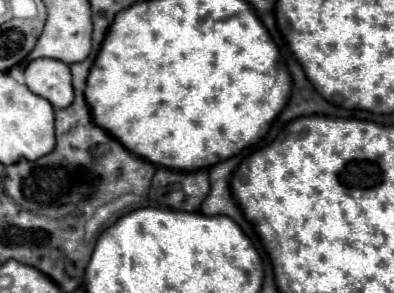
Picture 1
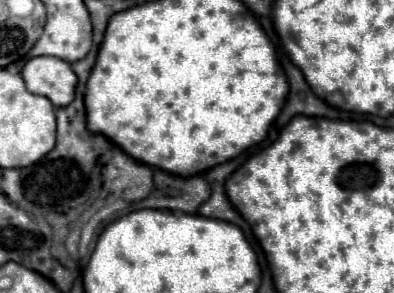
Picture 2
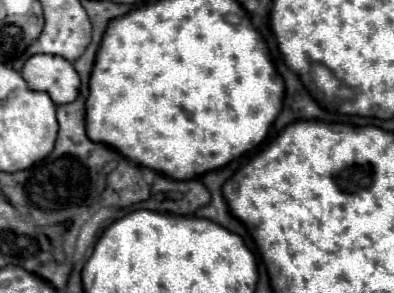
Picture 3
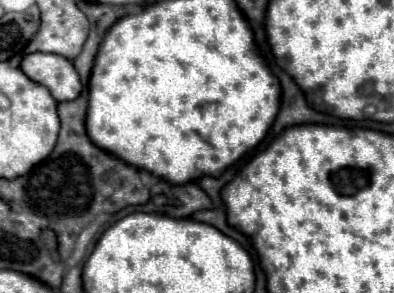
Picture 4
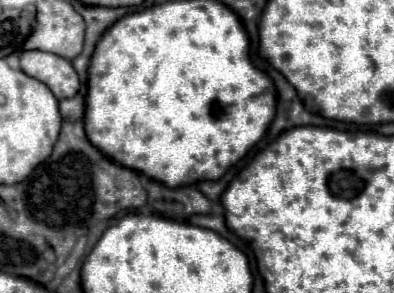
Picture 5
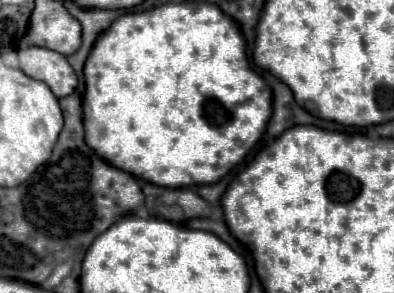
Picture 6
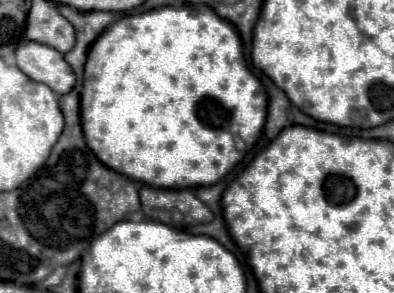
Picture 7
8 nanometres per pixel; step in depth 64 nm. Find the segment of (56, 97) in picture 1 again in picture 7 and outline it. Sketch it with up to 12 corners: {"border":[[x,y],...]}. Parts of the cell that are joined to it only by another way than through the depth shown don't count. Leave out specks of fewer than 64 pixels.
{"border":[[22,42],[18,68],[28,78],[68,94],[76,76],[64,54]]}

